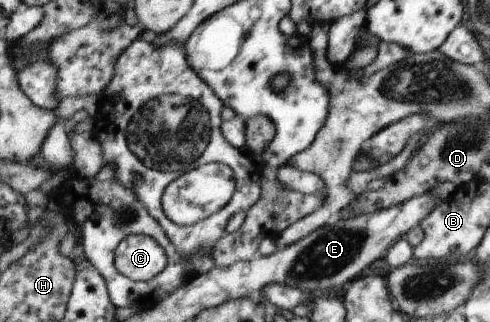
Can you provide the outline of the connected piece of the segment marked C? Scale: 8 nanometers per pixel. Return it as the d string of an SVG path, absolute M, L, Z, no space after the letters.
M128 235L115 251L117 271L132 281L151 281L167 265L167 252L148 235Z

